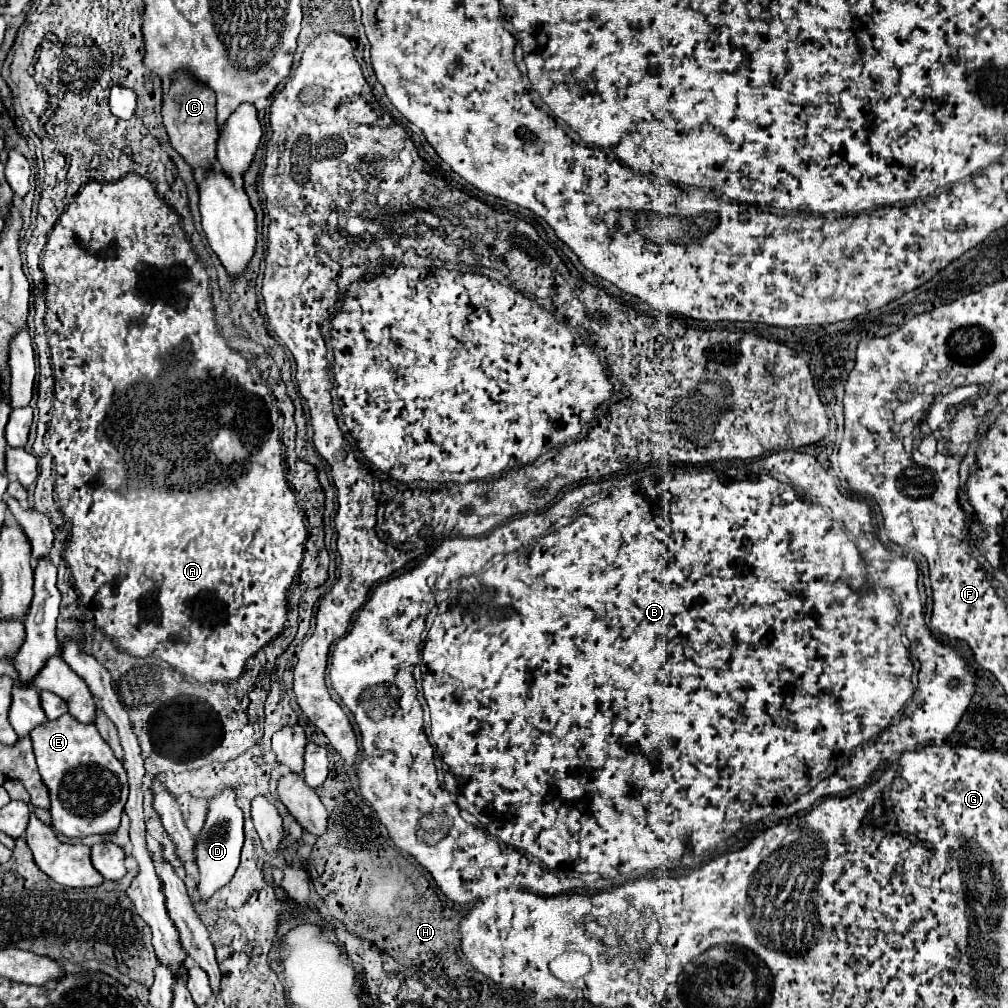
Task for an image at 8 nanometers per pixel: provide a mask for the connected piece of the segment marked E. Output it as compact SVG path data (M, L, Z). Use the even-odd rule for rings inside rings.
M63 714L57 720L49 720L47 724L39 724L31 730L33 752L37 758L39 774L49 788L51 794L51 826L63 832L69 838L81 838L91 834L113 834L121 824L121 812L127 802L127 774L123 772L123 764L115 758L111 748L99 736L95 724L81 724L71 714Z

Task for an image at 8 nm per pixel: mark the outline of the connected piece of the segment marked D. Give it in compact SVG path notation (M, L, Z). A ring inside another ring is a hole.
M223 790L219 792L209 808L205 826L201 834L197 836L195 844L195 856L199 866L199 896L201 900L207 900L211 894L215 894L223 884L231 880L239 866L239 854L243 846L243 812L235 804L235 790Z

